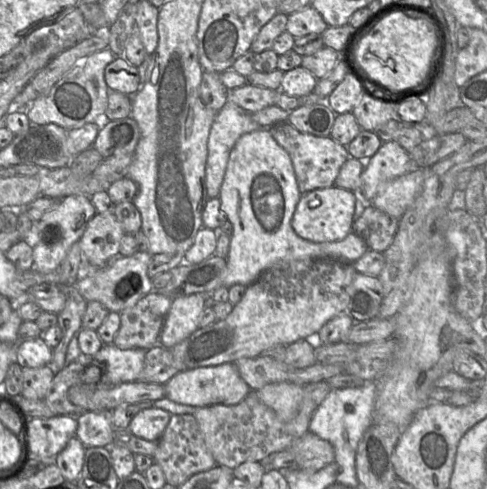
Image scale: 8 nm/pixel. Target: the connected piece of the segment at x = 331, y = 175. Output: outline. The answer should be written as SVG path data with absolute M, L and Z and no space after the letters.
M289 122L278 123L268 129L277 143L289 153L301 193L335 185L342 165L350 157L347 146L330 136L321 137L300 132Z

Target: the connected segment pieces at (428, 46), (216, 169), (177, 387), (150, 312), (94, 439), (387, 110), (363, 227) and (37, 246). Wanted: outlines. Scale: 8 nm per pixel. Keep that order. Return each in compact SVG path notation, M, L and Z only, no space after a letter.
M396 11L379 20L366 35L352 45L349 61L368 80L395 92L416 86L425 79L436 46L437 33L430 20L411 18Z
M230 100L217 112L209 131L207 141L207 159L205 165L205 183L208 198L217 198L224 179L228 158L236 141L244 134L263 128L255 122L251 113L240 108Z
M235 363L186 369L178 372L164 384L165 397L174 402L203 407L214 404L236 405L252 391L240 376Z
M152 290L134 306L120 313L120 328L113 344L123 350L150 349L159 344L172 299Z
M112 410L87 411L78 419L76 436L88 447L110 447L115 428L112 423Z
M363 94L352 113L361 129L377 132L385 123L396 118L396 105Z
M367 203L362 215L355 220L353 231L361 237L368 248L385 252L393 243L399 227L399 220Z
M70 195L64 197L47 211L38 222L33 223L33 236L30 245L33 250L33 266L41 273L55 271L67 256L71 246L78 242L90 219L96 215L90 197L84 195Z

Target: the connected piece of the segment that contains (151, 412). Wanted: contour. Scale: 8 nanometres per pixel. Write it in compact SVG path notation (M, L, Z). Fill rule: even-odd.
M151 407L138 412L128 429L137 437L158 441L164 433L172 414L166 410Z

